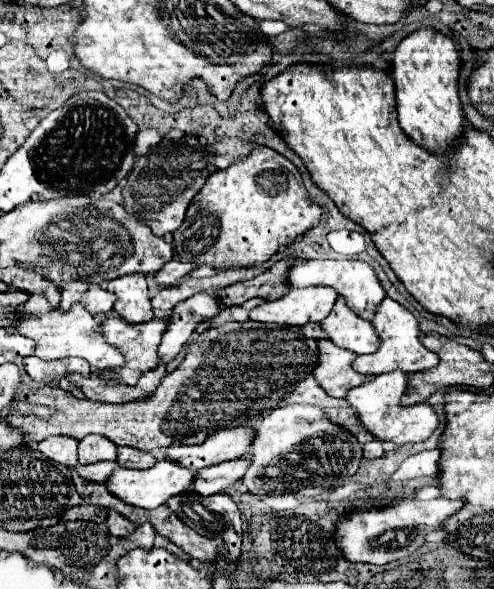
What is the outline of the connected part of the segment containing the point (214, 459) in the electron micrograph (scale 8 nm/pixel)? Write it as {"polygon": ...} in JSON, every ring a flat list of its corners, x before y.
{"polygon":[[224,428,206,438,206,442,196,446,180,446,172,444,168,448,156,450,156,458,168,458,174,462,180,462,186,468,192,468,194,472,206,466,214,466,226,460,236,460,248,454,248,448,252,446,252,440,256,438,254,428]]}

